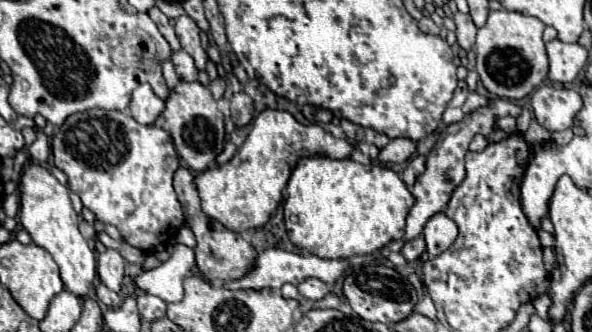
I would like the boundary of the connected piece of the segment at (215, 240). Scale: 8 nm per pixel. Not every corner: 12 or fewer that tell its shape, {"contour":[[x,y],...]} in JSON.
{"contour":[[194,175],[174,189],[196,235],[196,265],[208,281],[244,277],[258,253],[200,209]]}

